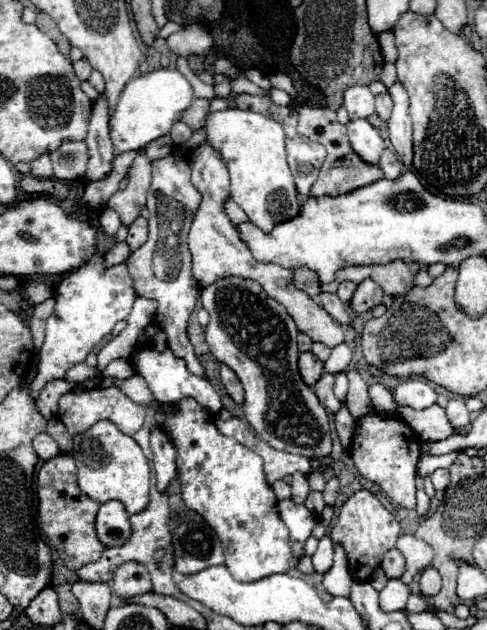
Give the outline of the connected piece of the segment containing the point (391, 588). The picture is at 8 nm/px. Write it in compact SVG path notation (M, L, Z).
M390 579L380 591L380 609L402 611L406 607L406 595L410 595L408 585L404 585L400 579Z

